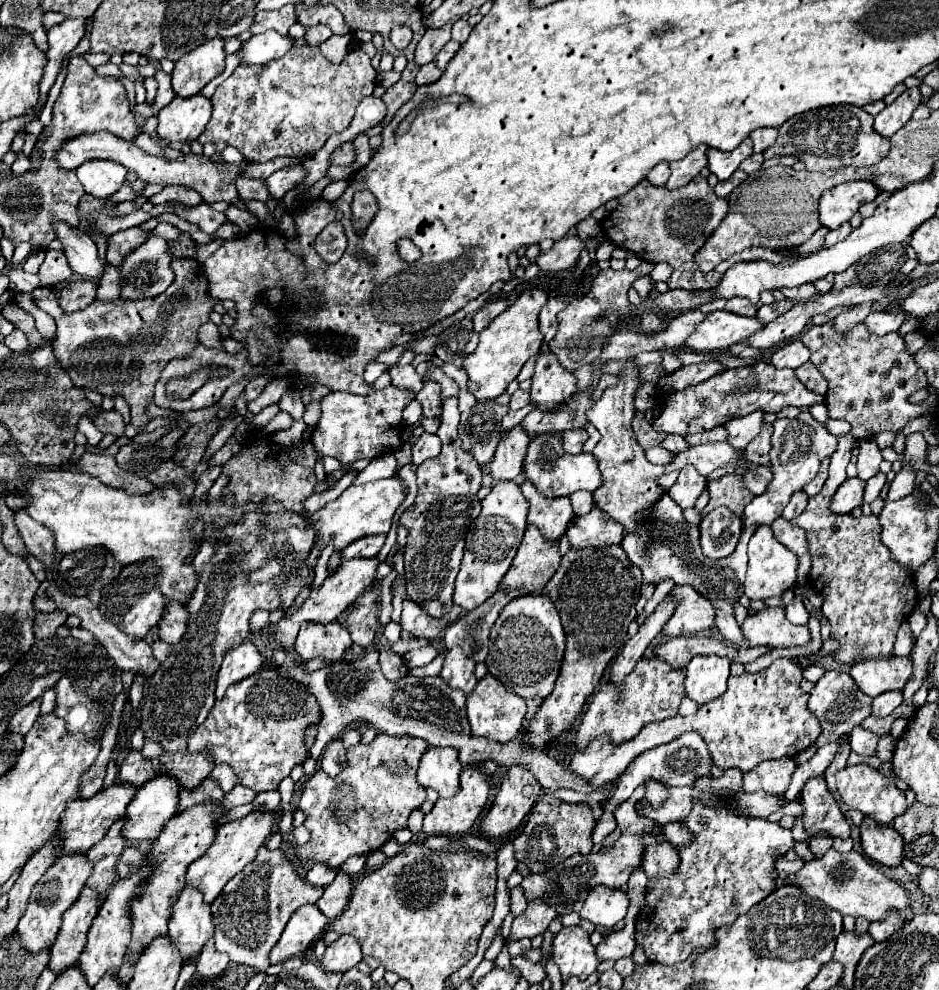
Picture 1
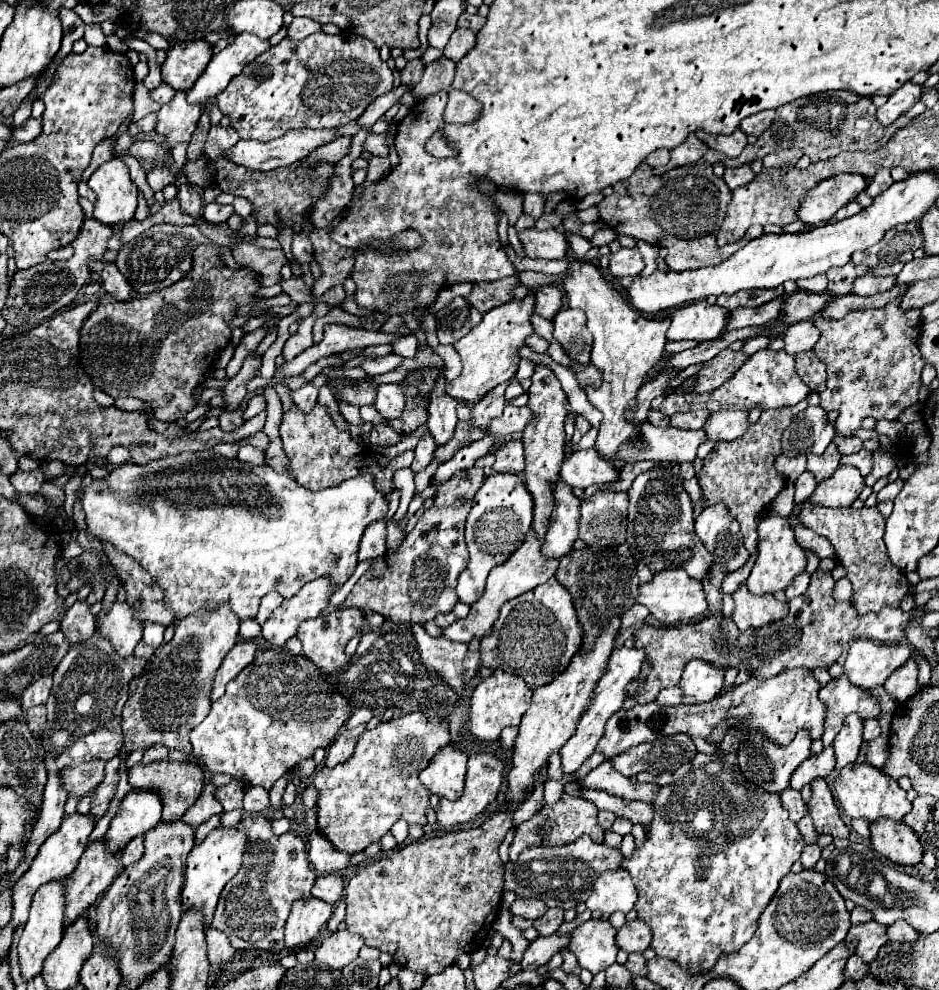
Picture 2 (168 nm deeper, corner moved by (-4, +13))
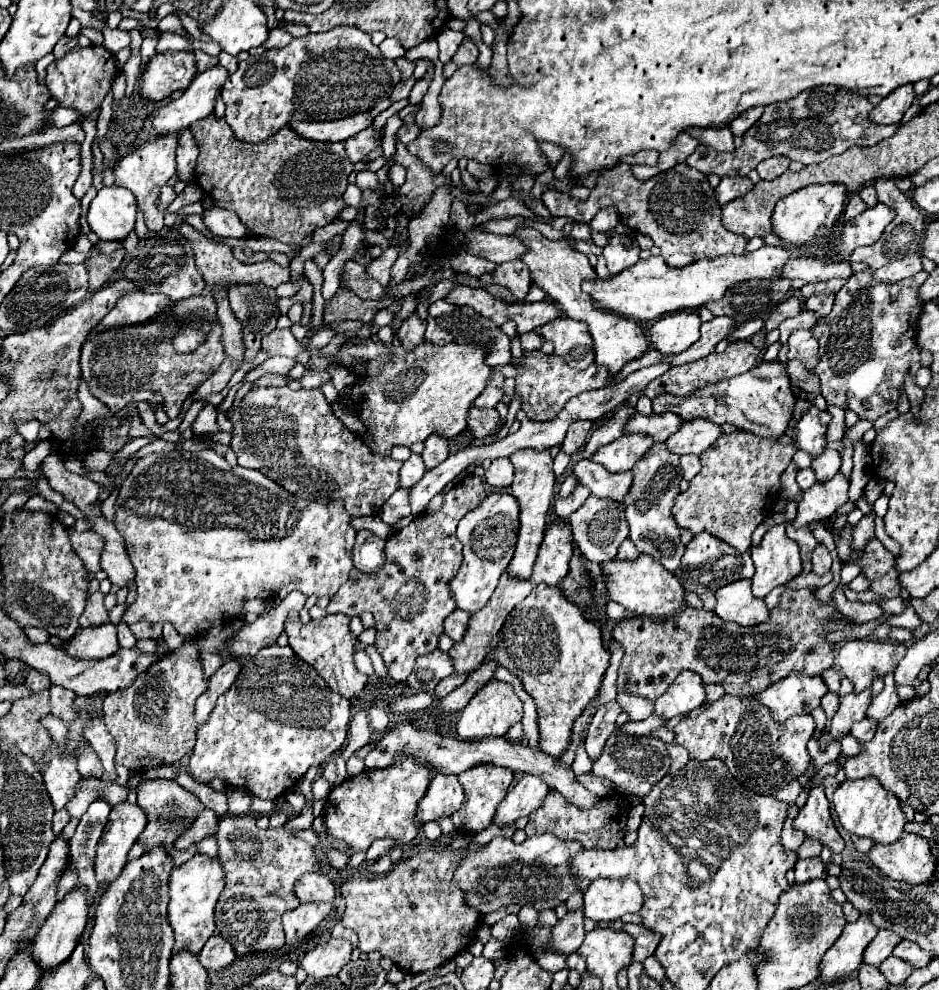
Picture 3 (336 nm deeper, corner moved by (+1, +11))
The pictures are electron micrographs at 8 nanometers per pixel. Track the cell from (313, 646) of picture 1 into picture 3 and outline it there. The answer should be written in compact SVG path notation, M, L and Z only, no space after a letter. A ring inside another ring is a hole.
M289 612L289 620L285 620L285 632L289 636L289 646L293 652L303 662L311 664L333 692L339 692L345 698L353 698L363 690L367 676L361 674L353 662L353 654L357 652L357 638L349 632L349 616L327 614L321 620L309 620L303 624L297 612Z

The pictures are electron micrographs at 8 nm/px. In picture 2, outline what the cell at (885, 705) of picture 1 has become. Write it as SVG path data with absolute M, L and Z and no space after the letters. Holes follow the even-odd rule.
M910 658L910 662L906 662L906 666L898 668L888 678L888 682L884 682L884 688L894 700L906 702L906 698L914 696L920 690L916 678L918 678L918 668L916 668L916 662Z

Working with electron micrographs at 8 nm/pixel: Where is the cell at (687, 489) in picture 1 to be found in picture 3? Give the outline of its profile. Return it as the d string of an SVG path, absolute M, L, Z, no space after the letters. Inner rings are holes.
M681 456L681 468L683 468L683 478L693 480L701 470L699 456Z

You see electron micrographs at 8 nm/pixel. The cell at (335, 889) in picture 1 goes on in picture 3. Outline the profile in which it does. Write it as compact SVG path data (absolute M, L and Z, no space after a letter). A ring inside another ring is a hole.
M305 874L297 880L295 896L299 902L333 902L335 886L327 874Z

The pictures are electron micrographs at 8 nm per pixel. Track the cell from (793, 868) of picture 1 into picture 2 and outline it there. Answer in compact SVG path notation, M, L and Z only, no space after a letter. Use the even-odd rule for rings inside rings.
M806 844L804 850L802 850L802 856L800 856L802 866L808 870L808 868L812 868L818 860L820 860L820 846L818 846L818 844Z

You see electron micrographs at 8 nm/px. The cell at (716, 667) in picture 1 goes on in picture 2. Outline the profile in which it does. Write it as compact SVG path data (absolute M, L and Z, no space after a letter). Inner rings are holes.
M690 660L682 674L680 688L684 690L684 704L710 702L724 688L724 670L702 660Z

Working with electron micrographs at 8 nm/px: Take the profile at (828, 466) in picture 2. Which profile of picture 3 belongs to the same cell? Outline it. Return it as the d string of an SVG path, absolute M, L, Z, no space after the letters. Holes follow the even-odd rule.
M825 448L823 454L819 454L817 458L813 458L811 468L817 474L817 482L831 480L839 472L839 468L841 468L841 456L839 456L839 452Z

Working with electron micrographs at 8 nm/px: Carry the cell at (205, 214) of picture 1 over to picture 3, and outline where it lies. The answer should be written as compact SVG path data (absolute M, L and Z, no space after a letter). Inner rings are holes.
M217 206L203 214L203 222L213 234L221 238L247 238L249 236L249 230L241 224L237 216L233 216L233 212L221 210Z

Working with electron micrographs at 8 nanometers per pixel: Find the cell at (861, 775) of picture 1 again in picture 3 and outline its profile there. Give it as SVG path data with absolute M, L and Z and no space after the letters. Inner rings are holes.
M865 778L865 780L845 780L833 794L833 808L839 816L839 822L845 832L871 838L877 844L893 844L903 836L903 826L907 822L905 814L901 812L901 806L897 804L895 796L889 794L877 780Z

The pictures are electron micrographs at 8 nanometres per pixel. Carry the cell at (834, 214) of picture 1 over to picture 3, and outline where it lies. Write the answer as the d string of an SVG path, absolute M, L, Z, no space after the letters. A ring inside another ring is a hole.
M841 184L805 186L799 192L781 198L781 202L775 206L775 212L771 216L773 234L777 234L783 242L787 242L793 248L813 246L821 230L831 230L841 220L845 200L847 200L847 190Z

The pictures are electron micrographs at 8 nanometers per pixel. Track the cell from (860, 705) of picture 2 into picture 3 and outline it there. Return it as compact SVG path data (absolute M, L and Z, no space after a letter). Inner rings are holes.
M829 692L829 694L823 696L823 700L821 700L821 708L825 710L825 714L827 714L829 720L835 716L835 712L837 712L837 704L839 704L839 696L837 696L837 694Z

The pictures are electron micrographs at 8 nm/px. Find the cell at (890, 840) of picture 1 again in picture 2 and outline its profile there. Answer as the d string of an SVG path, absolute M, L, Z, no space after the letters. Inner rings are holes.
M880 818L870 826L872 848L896 864L918 864L922 856L922 844L914 830L904 822L890 822Z

